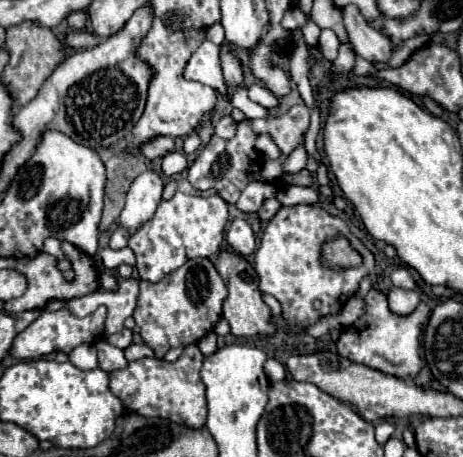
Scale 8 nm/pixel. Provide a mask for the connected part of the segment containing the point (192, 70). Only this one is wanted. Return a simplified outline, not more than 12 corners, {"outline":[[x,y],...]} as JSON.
{"outline":[[205,39],[187,61],[185,79],[225,93],[219,45]]}

